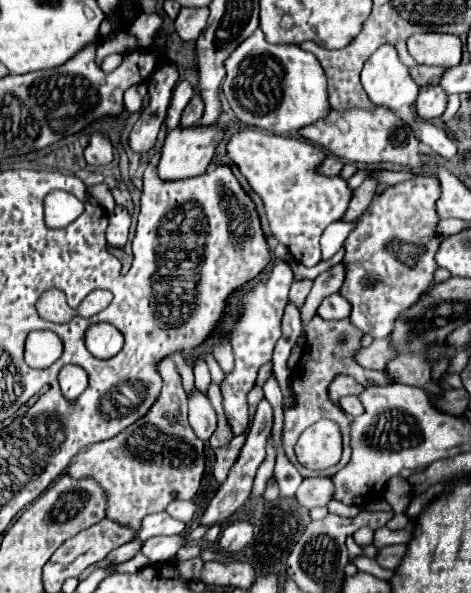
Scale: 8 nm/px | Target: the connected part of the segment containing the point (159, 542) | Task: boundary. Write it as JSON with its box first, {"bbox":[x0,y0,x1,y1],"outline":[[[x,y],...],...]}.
{"bbox":[142,535,182,563],"outline":[[[180,535],[150,537],[148,541],[142,543],[142,553],[150,559],[150,563],[162,563],[162,561],[170,559],[170,555],[176,555],[180,547],[182,547]]]}

